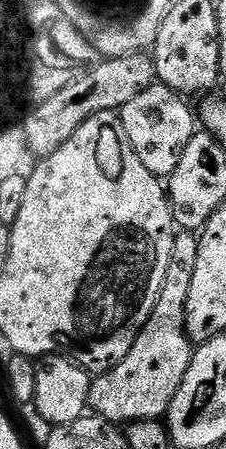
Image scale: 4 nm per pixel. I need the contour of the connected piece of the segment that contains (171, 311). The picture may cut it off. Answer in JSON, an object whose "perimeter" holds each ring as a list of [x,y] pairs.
{"perimeter":[[[180,231],[176,235],[173,254],[165,270],[165,286],[161,286],[161,298],[157,298],[149,322],[145,322],[141,334],[137,334],[133,350],[121,358],[112,372],[96,375],[91,381],[89,408],[94,415],[116,426],[166,417],[173,398],[177,398],[177,390],[181,390],[181,382],[185,382],[193,351],[185,326],[185,306],[193,286],[193,270],[197,270],[198,249],[196,233]]]}

